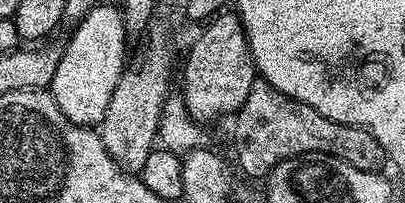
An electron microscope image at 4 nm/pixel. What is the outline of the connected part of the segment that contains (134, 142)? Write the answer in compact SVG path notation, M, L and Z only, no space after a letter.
M153 20L145 32L145 39L143 50L126 64L117 87L113 87L113 99L109 99L109 107L97 126L105 151L109 151L112 159L132 175L143 170L145 159L149 159L152 149L156 148L163 104L172 92L171 64L175 61L171 29L165 22Z

